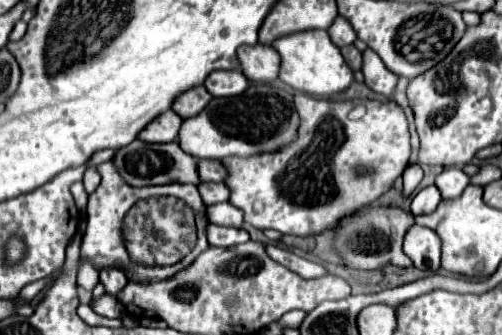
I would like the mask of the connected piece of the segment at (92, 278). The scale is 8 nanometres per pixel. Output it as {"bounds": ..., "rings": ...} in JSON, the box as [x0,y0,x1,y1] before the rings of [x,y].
{"bounds":[77,260,99,290],"rings":[[[83,260],[79,274],[77,274],[77,284],[83,286],[85,290],[93,290],[97,282],[99,282],[99,272],[91,264],[85,264],[85,260]]]}

